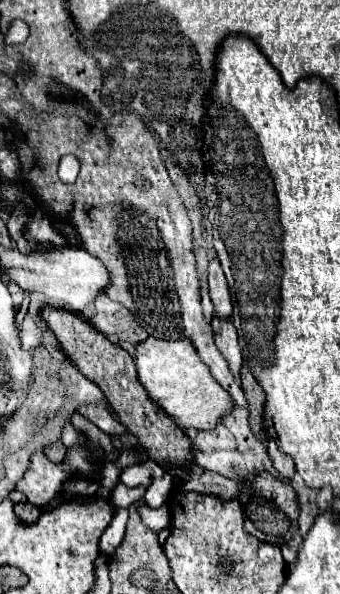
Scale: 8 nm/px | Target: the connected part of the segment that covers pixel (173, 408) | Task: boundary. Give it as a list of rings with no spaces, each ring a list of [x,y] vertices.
[[[148,336],[144,342],[136,344],[136,366],[138,380],[144,386],[148,398],[174,418],[174,422],[182,428],[194,430],[212,430],[218,420],[232,408],[232,400],[228,392],[210,376],[208,368],[198,358],[190,340],[158,340]]]

